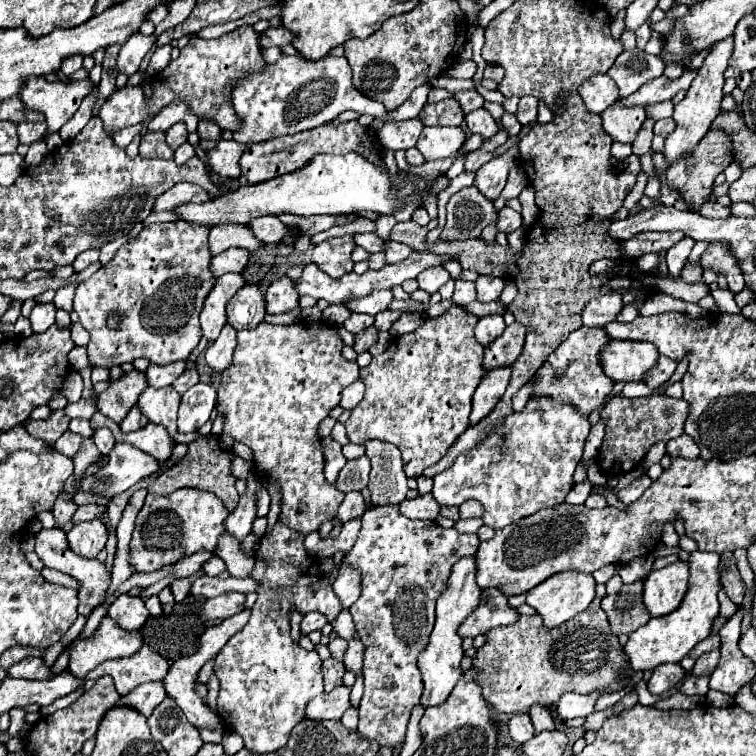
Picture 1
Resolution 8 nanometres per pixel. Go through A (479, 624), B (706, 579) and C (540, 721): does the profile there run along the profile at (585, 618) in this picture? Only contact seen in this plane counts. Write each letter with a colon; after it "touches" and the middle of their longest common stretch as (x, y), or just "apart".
A: touches (505, 624)
B: touches (627, 659)
C: touches (541, 705)

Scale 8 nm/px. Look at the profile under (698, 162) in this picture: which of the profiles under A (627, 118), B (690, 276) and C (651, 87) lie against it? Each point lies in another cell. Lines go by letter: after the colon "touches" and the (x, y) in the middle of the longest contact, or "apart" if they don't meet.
A: apart
B: apart
C: apart

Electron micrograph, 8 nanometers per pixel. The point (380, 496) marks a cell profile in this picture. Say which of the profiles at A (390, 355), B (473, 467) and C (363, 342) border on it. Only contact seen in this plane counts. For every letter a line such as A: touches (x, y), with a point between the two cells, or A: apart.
A: touches (395, 445)
B: apart
C: apart

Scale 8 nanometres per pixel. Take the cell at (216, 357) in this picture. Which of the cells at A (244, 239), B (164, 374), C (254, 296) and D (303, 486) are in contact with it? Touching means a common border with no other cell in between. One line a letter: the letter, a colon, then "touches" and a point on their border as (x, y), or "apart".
A: apart
B: apart
C: touches (232, 326)
D: touches (233, 353)

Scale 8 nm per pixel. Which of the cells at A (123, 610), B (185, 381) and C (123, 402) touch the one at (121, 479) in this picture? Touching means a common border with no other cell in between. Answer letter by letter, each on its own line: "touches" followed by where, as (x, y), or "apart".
A: apart
B: apart
C: apart

